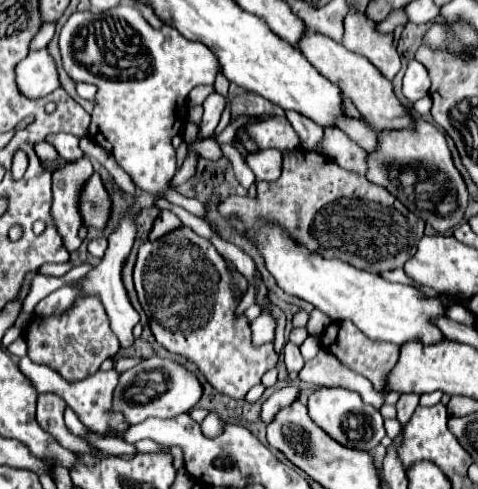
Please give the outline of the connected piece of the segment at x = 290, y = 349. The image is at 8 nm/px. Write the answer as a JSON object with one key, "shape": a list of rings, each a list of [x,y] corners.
{"shape":[[[291,341],[286,343],[283,348],[284,351],[284,363],[288,373],[298,373],[305,364],[304,358],[301,355],[299,346],[295,345]]]}

